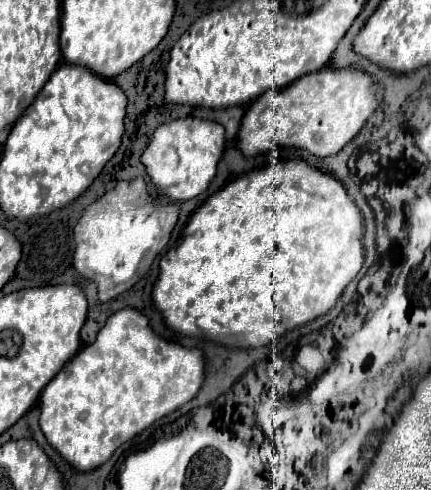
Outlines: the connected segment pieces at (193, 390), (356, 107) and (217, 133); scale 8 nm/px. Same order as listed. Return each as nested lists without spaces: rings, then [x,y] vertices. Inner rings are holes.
[[[124,307],[98,331],[92,345],[86,345],[78,355],[74,355],[62,371],[46,385],[40,395],[40,429],[46,441],[78,471],[92,471],[106,463],[112,453],[134,439],[154,421],[174,413],[188,401],[196,397],[204,383],[204,353],[194,347],[184,347],[180,343],[170,343],[158,337],[146,315],[138,309]]]
[[[360,67],[322,69],[281,90],[268,91],[247,106],[238,131],[238,147],[246,157],[269,153],[281,147],[277,145],[308,149],[320,159],[330,157],[358,135],[384,97],[378,81]]]
[[[196,117],[174,119],[170,123],[160,125],[154,131],[152,141],[142,153],[142,163],[146,165],[146,173],[158,189],[162,189],[168,197],[176,201],[188,201],[208,189],[210,181],[216,175],[216,167],[224,153],[224,145],[226,137],[224,127],[220,123]]]

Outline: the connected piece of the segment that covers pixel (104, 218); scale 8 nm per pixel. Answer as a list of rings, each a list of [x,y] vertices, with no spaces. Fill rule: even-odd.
[[[144,179],[118,181],[114,189],[88,205],[74,229],[74,269],[96,281],[98,299],[106,303],[128,291],[148,271],[158,253],[168,245],[170,233],[178,221],[176,205],[162,205],[150,197]]]

